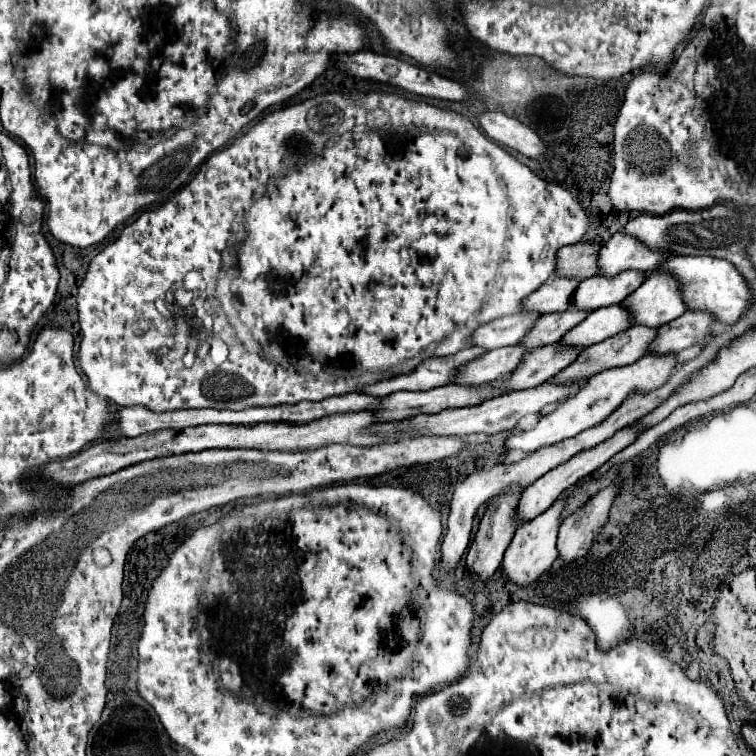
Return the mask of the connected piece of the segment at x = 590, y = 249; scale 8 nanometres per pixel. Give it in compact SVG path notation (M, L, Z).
M575 243L565 245L557 251L557 277L575 277L587 279L597 275L597 251L599 245L593 243Z

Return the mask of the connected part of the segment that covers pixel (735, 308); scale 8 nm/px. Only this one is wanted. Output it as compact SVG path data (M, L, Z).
M669 257L665 265L661 263L661 269L665 269L669 275L673 275L679 281L687 311L709 311L723 325L733 325L749 307L751 291L747 287L747 281L725 259L717 259L717 257Z

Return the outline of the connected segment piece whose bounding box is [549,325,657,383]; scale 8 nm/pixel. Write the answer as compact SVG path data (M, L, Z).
M633 325L633 327L629 327L629 329L625 329L625 331L621 331L621 333L613 335L613 337L609 337L609 339L605 339L605 341L601 341L601 343L595 343L595 345L591 345L591 347L585 347L585 349L579 353L579 357L577 357L569 367L561 369L561 371L559 371L553 379L549 379L549 381L551 381L551 383L569 383L569 381L571 381L571 383L577 383L577 381L589 379L589 377L593 377L593 375L597 375L597 373L601 373L601 371L605 371L605 369L631 365L631 363L635 363L637 359L641 359L641 357L647 353L651 341L655 339L655 333L657 333L657 329Z

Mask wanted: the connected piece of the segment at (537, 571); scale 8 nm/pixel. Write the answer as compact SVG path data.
M559 497L547 511L537 515L535 519L529 519L529 523L521 523L513 535L513 541L509 543L505 557L503 557L503 571L507 577L519 585L527 585L535 581L541 573L545 573L551 563L559 557L557 551L557 531L561 525L561 511L565 509L565 497Z

